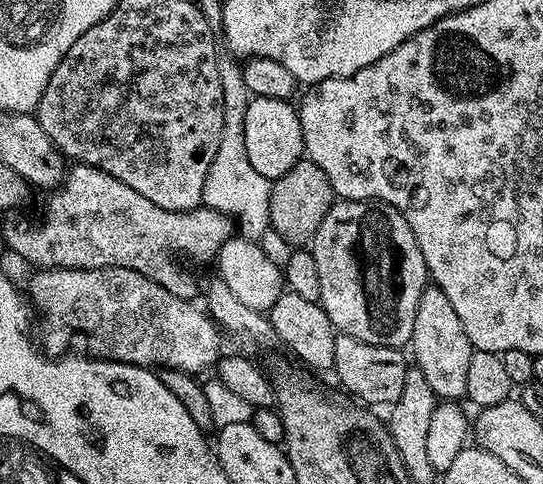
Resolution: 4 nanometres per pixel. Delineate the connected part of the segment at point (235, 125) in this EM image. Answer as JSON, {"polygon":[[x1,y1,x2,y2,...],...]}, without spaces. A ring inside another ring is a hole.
{"polygon":[[220,54,219,76,223,98,223,132,221,145,217,145,217,157,213,157,213,165,209,165,209,177,205,177,203,206,231,216,232,220,237,221,237,231,242,238,259,241,269,231,272,180,261,177,261,173,257,173,257,168,249,161,249,153,245,149,245,109,249,92,240,64,230,54]]}

